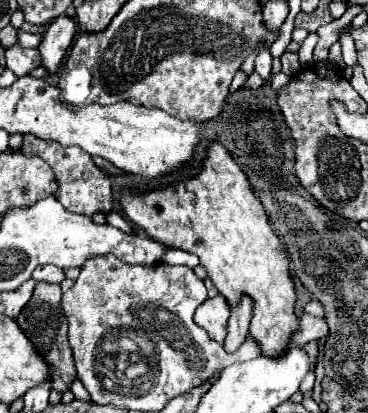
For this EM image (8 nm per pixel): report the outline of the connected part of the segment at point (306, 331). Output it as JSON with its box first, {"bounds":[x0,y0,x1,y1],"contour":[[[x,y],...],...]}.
{"bounds":[291,313,327,347],"contour":[[[303,313],[299,317],[299,329],[291,335],[291,343],[297,343],[299,347],[303,347],[305,343],[313,341],[313,339],[321,339],[327,335],[327,323],[325,319],[319,319],[319,317],[313,317],[313,315],[307,315]]]}

